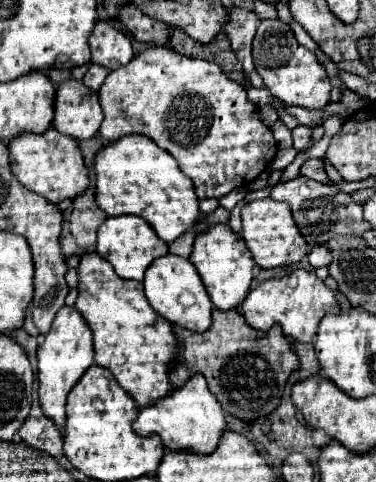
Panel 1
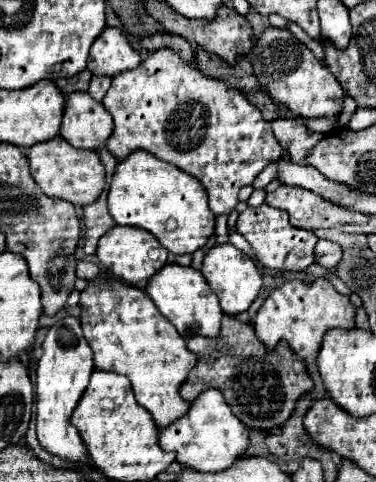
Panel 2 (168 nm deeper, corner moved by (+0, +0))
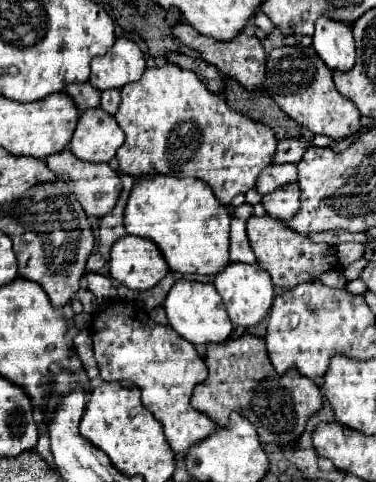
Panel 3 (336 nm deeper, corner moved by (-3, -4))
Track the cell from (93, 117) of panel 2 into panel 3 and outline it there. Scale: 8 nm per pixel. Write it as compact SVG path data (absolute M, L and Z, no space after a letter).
M102 108L80 114L80 124L70 140L70 152L84 162L110 162L124 144L124 132L114 116Z

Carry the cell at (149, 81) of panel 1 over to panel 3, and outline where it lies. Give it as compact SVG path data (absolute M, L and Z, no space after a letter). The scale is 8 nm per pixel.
M164 64L160 68L148 68L140 82L128 84L122 88L122 104L116 112L116 122L126 134L126 142L120 146L116 158L120 172L132 178L156 176L156 174L174 174L174 176L192 176L204 180L216 194L216 198L228 206L236 194L246 194L256 176L272 164L276 150L276 138L272 130L260 122L246 118L244 114L232 110L226 100L218 94L206 90L198 76L190 70L182 70L176 64Z

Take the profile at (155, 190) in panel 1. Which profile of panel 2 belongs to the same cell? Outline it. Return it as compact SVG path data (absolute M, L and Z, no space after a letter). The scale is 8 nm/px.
M135 150L127 158L119 160L111 178L107 206L119 226L149 230L161 246L173 254L195 252L205 246L207 238L215 232L215 214L209 210L201 182L145 150Z

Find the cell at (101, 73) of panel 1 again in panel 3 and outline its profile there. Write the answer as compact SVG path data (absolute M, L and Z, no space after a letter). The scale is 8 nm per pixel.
M102 92L102 104L100 104L100 108L104 110L104 112L108 112L108 114L116 114L116 110L118 110L118 106L120 106L120 92Z

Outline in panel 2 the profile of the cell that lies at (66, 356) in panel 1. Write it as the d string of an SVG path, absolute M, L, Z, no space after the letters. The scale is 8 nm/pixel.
M75 316L61 318L55 326L47 330L47 336L43 340L43 356L37 364L37 438L39 444L65 460L71 462L83 462L91 464L87 458L85 444L77 432L77 428L69 422L71 412L75 410L81 394L85 392L91 372L93 372L93 352L83 338L81 324Z

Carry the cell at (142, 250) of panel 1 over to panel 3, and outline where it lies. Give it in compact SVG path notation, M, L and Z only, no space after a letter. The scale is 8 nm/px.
M124 236L112 246L110 276L130 290L154 288L168 274L168 264L148 238Z

